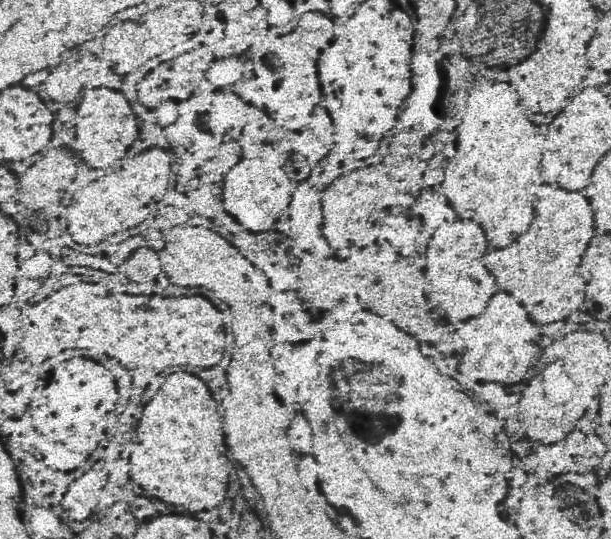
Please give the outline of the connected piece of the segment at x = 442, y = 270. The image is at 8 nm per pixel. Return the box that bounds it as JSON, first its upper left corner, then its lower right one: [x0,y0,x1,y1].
[425,219,495,321]

